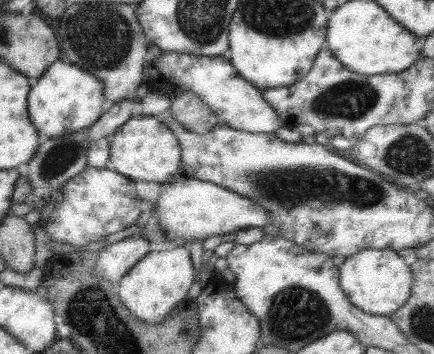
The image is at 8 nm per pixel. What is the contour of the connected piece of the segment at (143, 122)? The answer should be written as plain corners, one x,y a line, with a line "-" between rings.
132,116
110,137
110,160
113,171
129,180
165,183
169,176
178,177
181,147
169,127
152,116

